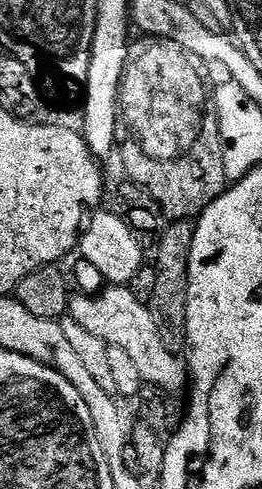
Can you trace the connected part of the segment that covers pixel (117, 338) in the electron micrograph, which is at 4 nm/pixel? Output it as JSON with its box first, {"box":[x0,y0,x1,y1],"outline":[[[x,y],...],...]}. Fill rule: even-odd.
{"box":[68,285,187,391],"outline":[[[106,285],[92,296],[73,296],[69,299],[68,317],[74,319],[91,334],[103,340],[114,351],[122,350],[133,365],[132,373],[142,383],[158,386],[158,391],[181,390],[187,386],[187,366],[168,350],[166,339],[155,324],[153,314],[146,303],[139,301],[128,285]],[[186,378],[186,382],[185,382]]]}

